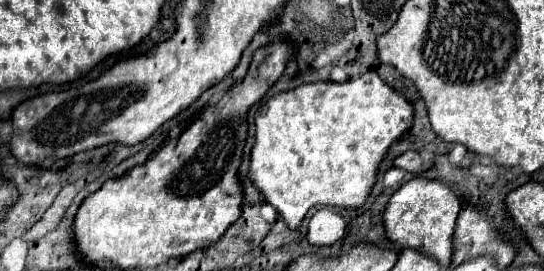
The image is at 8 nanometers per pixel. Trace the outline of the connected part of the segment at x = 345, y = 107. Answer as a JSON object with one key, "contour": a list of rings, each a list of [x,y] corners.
{"contour":[[[374,71],[346,83],[306,83],[292,91],[278,93],[256,113],[256,141],[252,147],[250,179],[290,229],[298,229],[314,205],[360,209],[376,183],[378,167],[390,145],[412,127],[412,119],[414,107],[400,93],[388,87]]]}

